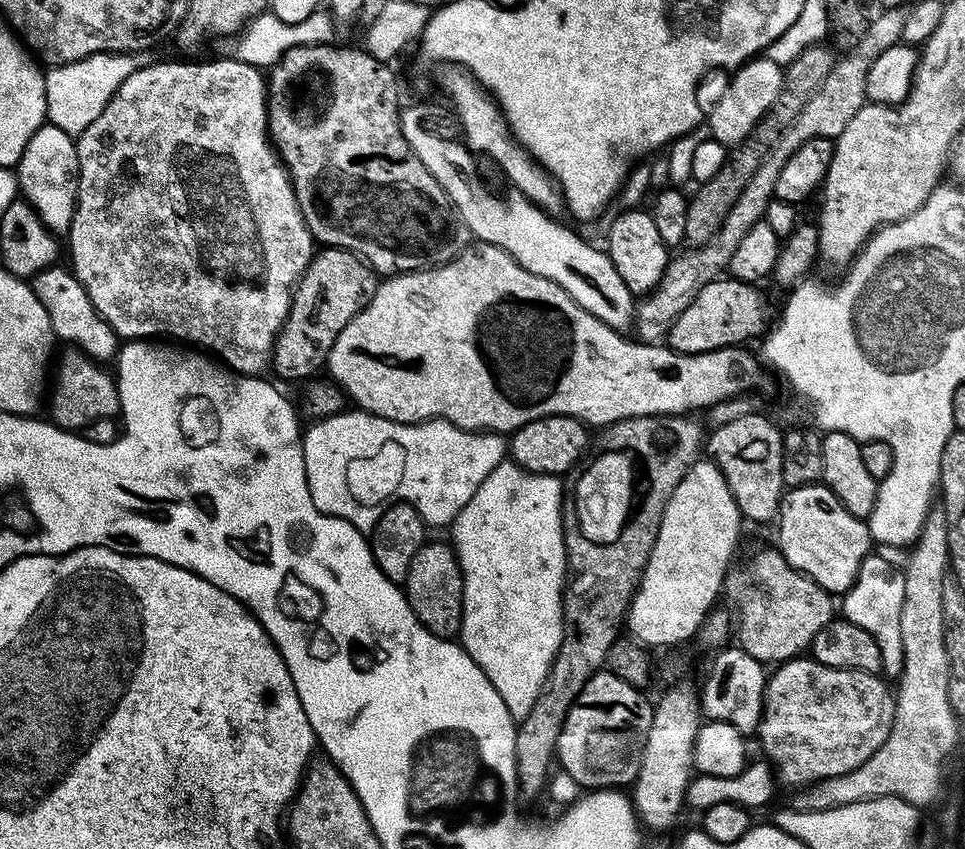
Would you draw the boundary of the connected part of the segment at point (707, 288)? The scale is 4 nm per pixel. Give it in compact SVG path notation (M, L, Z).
M719 278L702 286L690 306L678 315L669 329L667 347L676 352L698 354L719 348L744 346L749 343L747 340L752 340L755 336L763 337L773 323L774 312L772 316L771 302L758 289L756 284L731 278Z

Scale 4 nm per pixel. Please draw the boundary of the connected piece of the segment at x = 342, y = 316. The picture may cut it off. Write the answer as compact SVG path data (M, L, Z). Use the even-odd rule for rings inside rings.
M321 247L292 290L288 317L272 347L271 371L276 371L284 380L311 381L317 375L315 372L327 365L338 334L342 334L349 322L368 305L370 298L374 298L377 283L377 273L359 256L345 248Z

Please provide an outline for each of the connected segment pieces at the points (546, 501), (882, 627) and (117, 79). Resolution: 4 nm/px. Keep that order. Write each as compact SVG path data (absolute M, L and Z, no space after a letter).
M505 458L501 464L494 466L494 470L490 470L486 482L482 482L482 486L474 490L474 498L470 498L466 506L462 506L462 510L450 525L452 531L450 543L456 550L464 579L464 613L458 637L459 643L468 651L470 658L474 658L474 662L484 671L486 678L490 678L494 690L502 694L502 702L506 702L506 710L510 710L513 720L517 722L524 720L526 714L530 714L534 702L538 702L538 694L544 690L548 671L554 662L554 654L558 654L558 646L562 642L564 633L564 585L568 574L568 555L564 545L566 496L564 500L564 488L559 484L560 482L555 476L538 476L534 472L527 472L519 464Z
M876 554L866 557L858 570L858 578L853 582L852 589L843 593L842 596L842 600L844 600L843 619L854 622L854 626L862 626L862 630L866 630L866 634L870 634L870 638L874 638L874 642L878 642L878 650L882 650L882 672L885 677L899 677L904 661L902 598L906 598L903 571Z
M99 52L78 62L49 67L44 78L47 123L58 126L73 138L81 136L86 126L90 126L90 122L94 122L94 118L98 118L102 110L106 110L118 86L122 86L122 82L126 82L126 78L130 78L130 74L134 74L134 70L141 67L140 59L136 54Z

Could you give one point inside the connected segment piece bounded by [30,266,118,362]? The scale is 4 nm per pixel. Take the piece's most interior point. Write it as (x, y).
(73, 318)

